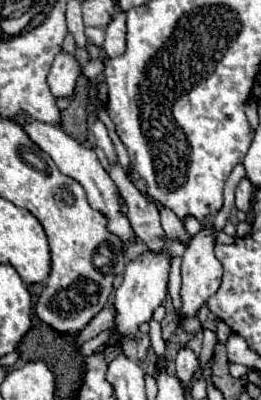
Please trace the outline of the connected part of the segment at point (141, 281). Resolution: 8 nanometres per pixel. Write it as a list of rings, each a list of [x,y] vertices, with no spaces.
[[[146,251],[144,255],[132,259],[126,265],[124,281],[116,289],[116,297],[114,297],[114,309],[116,309],[116,317],[114,317],[116,329],[114,331],[118,331],[124,339],[136,339],[138,327],[144,321],[150,321],[154,309],[158,305],[162,305],[162,301],[164,301],[164,297],[168,293],[168,271],[170,271],[168,253],[154,255],[154,253]]]

